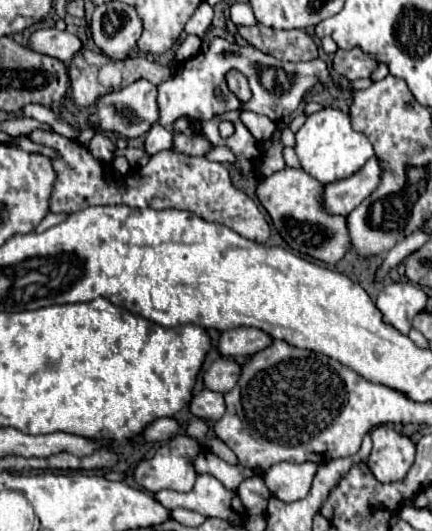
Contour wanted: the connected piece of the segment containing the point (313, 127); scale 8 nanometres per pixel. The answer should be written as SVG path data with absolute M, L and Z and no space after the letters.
M324 107L310 115L296 133L296 155L308 175L328 185L336 179L344 179L360 171L360 167L364 167L364 163L374 155L374 147L364 133L352 129L352 119L348 113L342 113L336 107Z

